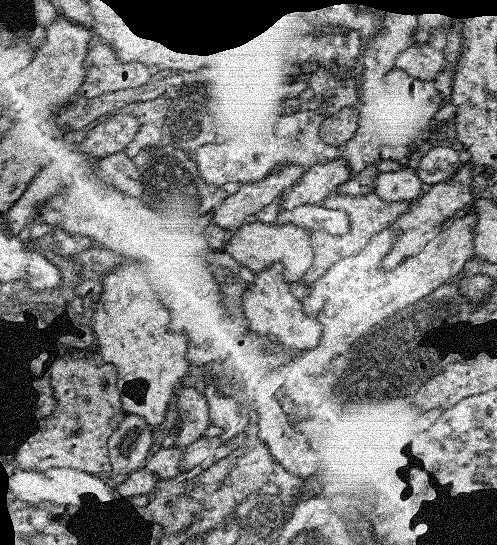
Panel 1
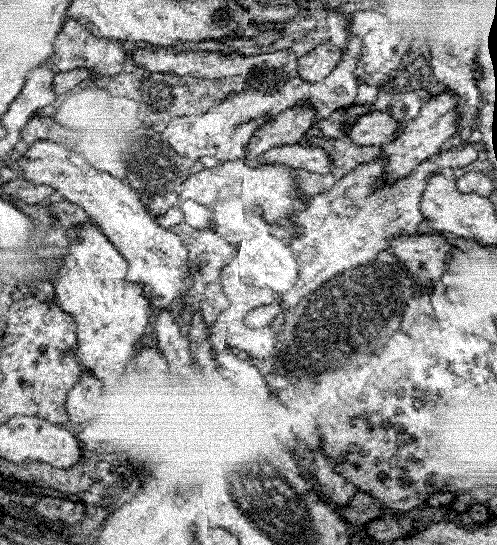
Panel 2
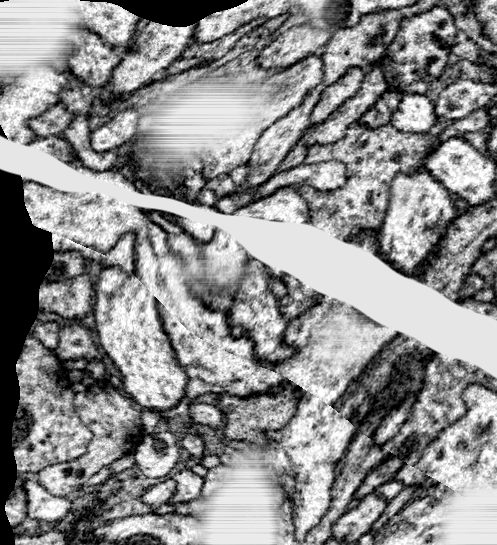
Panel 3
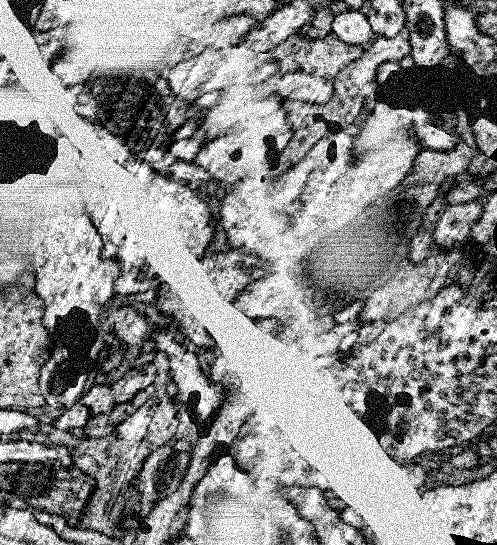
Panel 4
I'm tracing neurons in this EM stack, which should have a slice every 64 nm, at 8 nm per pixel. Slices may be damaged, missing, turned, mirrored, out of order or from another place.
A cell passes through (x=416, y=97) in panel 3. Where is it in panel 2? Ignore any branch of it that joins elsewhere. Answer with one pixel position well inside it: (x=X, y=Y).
(x=375, y=129)

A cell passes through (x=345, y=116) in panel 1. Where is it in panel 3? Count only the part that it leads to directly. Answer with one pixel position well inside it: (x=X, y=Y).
(x=332, y=99)

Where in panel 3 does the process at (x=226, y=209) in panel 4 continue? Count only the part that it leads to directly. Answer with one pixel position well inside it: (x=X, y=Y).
(x=251, y=309)

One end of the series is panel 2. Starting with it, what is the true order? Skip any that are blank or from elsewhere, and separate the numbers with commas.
2, 1, 4, 3

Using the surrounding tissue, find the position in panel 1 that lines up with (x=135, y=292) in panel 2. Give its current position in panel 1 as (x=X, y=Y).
(x=178, y=342)

